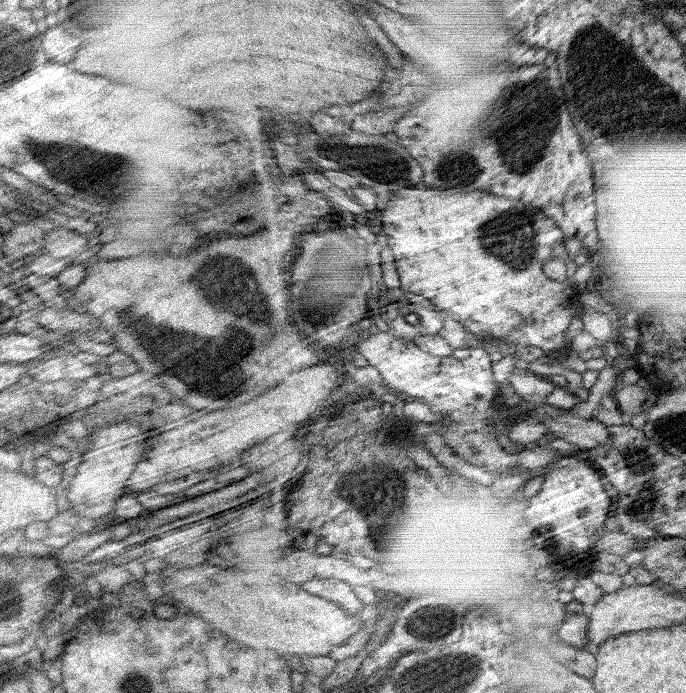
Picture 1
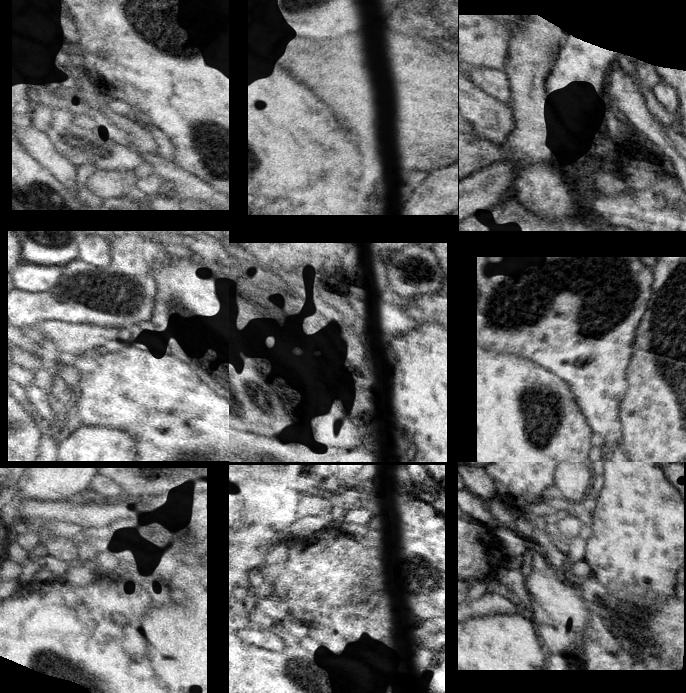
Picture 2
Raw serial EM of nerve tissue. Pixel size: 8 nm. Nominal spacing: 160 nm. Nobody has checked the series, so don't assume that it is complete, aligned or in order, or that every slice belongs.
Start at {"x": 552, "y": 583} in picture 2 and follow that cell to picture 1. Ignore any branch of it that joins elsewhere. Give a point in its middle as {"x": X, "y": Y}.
{"x": 583, "y": 433}

